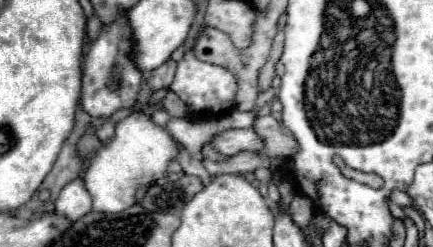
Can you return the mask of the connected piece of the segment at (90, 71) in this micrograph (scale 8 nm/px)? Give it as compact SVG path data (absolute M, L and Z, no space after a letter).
M126 17L116 19L112 25L104 25L98 39L88 45L88 53L82 63L82 107L92 117L112 117L120 109L132 109L140 89L142 73L130 59L132 37Z

